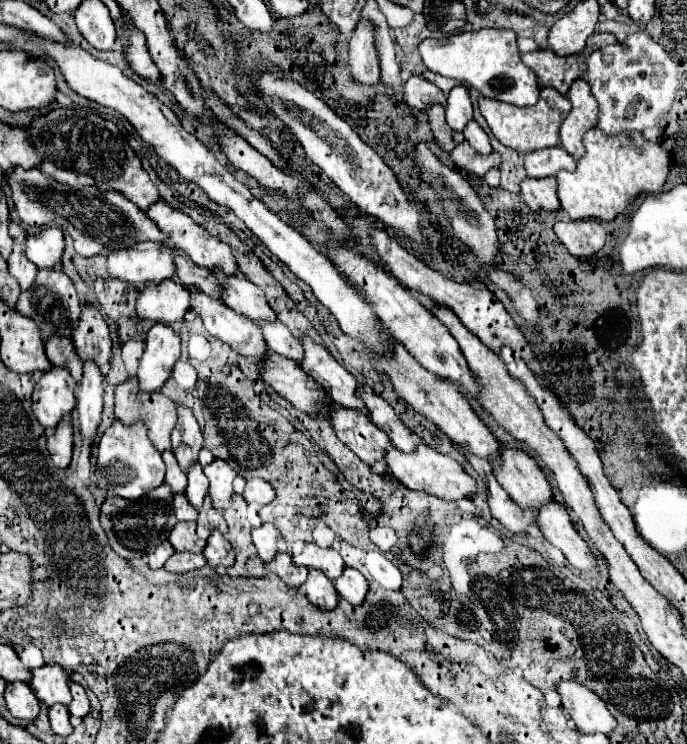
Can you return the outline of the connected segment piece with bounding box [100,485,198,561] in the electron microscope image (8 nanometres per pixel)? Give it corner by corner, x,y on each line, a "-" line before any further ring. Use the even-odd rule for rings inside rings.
166,485
156,487
156,491
150,491
148,495
144,495
140,501
128,501
128,499
120,499
118,495
108,495
104,505
102,505
102,513
100,513
100,523
106,531
108,543
114,549
116,555
120,555
122,559
140,559
144,557
148,551
148,545
154,541
162,543
166,541
168,533
174,529
176,519
178,521
194,521
198,517
198,513
192,509
192,505
188,503
186,495
176,495
174,497
174,515
172,515
172,491
168,491

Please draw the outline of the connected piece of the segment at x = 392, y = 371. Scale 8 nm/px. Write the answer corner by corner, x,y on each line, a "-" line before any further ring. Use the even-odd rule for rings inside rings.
394,341
396,347
396,359
384,359
380,357
376,369
384,371
390,381
394,383
396,393
420,415
424,415
430,423
434,423
442,433
446,433
454,443
458,443
460,447
466,447
472,455
488,459
490,465
500,465
500,451
498,451
498,441
494,439
494,435
484,427
484,423
476,417
476,413
472,411
470,403
466,401
466,397
458,391
458,387
454,383
442,381
436,375
432,375
430,371
426,371
420,363
416,363
416,359
402,347
402,343

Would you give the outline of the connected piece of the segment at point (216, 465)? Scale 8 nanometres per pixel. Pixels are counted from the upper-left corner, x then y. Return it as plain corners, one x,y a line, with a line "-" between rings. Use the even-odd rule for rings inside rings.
214,459
210,465
204,467
204,475
210,481
208,495
212,499
212,505
216,509
226,509
232,497
232,481
236,473
222,459

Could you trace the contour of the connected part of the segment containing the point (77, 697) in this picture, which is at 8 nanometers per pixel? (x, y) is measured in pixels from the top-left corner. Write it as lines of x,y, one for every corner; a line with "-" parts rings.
72,683
70,685
70,691
72,691
72,703
68,705
68,711
72,717
86,717
88,711
90,711
90,703
88,703
88,697
86,697
86,691
82,685
78,683

